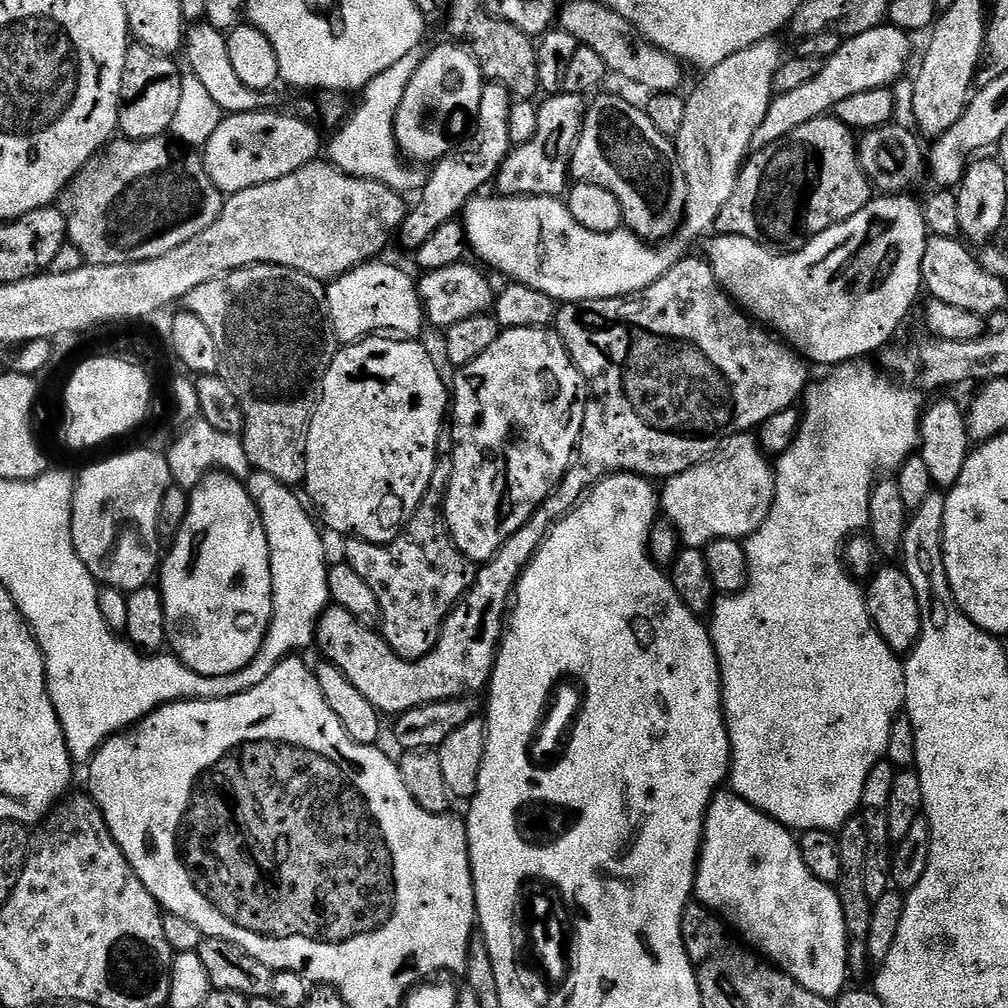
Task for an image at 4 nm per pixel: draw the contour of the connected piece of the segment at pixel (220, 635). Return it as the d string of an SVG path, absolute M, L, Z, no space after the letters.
M216 470L206 475L199 485L191 489L186 522L182 522L182 530L178 534L178 538L167 549L166 555L163 557L158 569L158 587L164 599L164 613L168 627L167 643L170 648L172 644L171 651L176 659L182 661L191 672L197 672L199 676L225 676L242 670L242 666L246 666L256 657L264 641L264 635L268 632L268 623L272 620L272 575L270 574L270 550L266 542L266 530L262 526L260 511L252 501L252 496L243 479L236 479L225 471Z

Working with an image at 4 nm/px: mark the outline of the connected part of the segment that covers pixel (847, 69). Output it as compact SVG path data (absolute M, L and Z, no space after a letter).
M887 22L866 34L847 37L841 43L844 45L828 61L825 59L821 63L814 79L798 86L798 90L790 90L790 94L773 99L762 126L758 126L758 134L754 134L753 149L779 145L791 132L798 130L798 126L806 126L806 122L829 115L838 102L862 94L862 90L892 88L895 80L908 68L908 59L912 56L912 44L908 40L911 40L909 33Z

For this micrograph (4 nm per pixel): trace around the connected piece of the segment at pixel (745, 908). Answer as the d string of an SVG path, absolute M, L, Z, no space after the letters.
M731 790L717 792L712 797L712 805L708 808L706 815L704 815L704 843L700 846L700 862L696 865L694 896L705 908L727 921L761 957L767 958L781 972L797 980L806 990L810 990L814 994L825 998L836 998L845 991L848 984L846 982L850 980L848 970L848 935L846 934L846 922L842 914L842 906L840 905L837 889L831 884L814 878L814 874L810 874L810 870L806 870L806 862L802 862L802 850L797 837L789 829L785 828L783 824L779 824L774 818L770 818L762 810L750 806L750 802L746 802Z

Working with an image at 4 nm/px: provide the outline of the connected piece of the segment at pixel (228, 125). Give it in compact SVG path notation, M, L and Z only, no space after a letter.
M265 110L237 116L225 115L221 119L218 130L214 130L214 134L210 134L208 143L202 148L204 169L206 174L210 174L218 191L231 194L250 190L254 186L262 186L266 182L274 182L278 178L286 178L286 174L294 174L294 170L313 163L319 157L316 156L319 152L321 155L322 140L320 144L319 130L310 121L303 120L300 116L291 116L288 112L280 111Z

